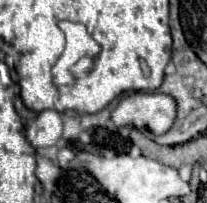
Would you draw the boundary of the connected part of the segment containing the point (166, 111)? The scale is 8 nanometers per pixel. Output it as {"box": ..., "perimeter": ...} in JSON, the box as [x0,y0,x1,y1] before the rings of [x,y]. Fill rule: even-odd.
{"box":[112,92,176,136],"perimeter":[[[134,92],[114,108],[112,122],[138,130],[146,128],[154,136],[164,134],[176,122],[176,100],[162,92]]]}

